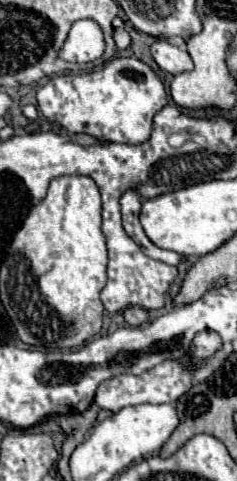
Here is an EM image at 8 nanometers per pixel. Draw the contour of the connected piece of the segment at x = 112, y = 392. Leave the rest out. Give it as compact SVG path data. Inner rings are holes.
M162 362L158 366L154 366L152 370L140 374L140 376L116 376L116 378L110 378L106 382L102 382L96 390L96 398L94 402L100 406L100 408L106 408L106 410L120 410L124 406L134 406L134 404L174 404L178 400L178 396L186 394L192 386L192 376L190 376L190 370L180 364L180 362Z

